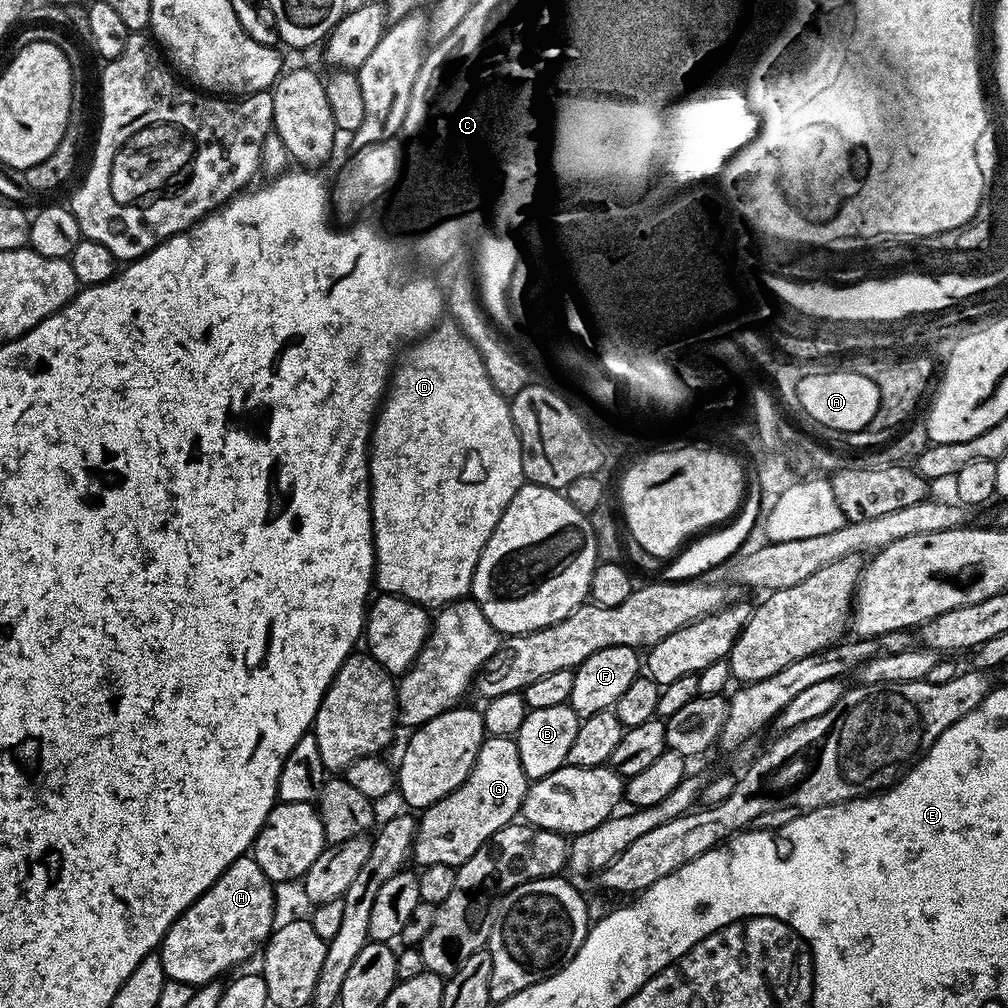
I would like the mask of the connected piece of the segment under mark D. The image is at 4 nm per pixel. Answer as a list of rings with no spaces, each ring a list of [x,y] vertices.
[[[437,326],[427,336],[420,337],[403,353],[404,361],[402,361],[402,356],[394,372],[394,382],[389,383],[384,399],[379,405],[372,425],[368,453],[368,478],[372,495],[372,544],[376,547],[375,587],[380,588],[381,593],[389,596],[403,596],[405,600],[425,605],[432,610],[451,604],[453,600],[465,599],[471,593],[478,558],[490,534],[494,534],[498,526],[498,518],[502,518],[506,506],[510,506],[510,498],[514,498],[514,494],[518,494],[520,485],[525,483],[522,470],[522,446],[512,421],[509,401],[493,388],[484,373],[477,349],[472,344],[468,345],[463,339],[468,341],[455,327]]]

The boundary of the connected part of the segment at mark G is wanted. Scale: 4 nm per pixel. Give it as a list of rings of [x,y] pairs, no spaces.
[[[488,736],[462,786],[419,813],[411,859],[417,860],[420,866],[464,864],[470,854],[482,847],[495,832],[517,819],[523,809],[529,783],[528,775],[522,770],[522,758],[518,758],[515,739],[510,736]]]

